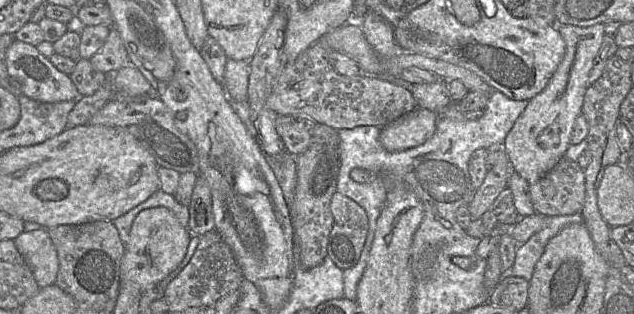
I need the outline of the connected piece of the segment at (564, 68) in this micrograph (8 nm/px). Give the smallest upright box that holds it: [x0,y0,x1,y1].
[502,24,606,185]

